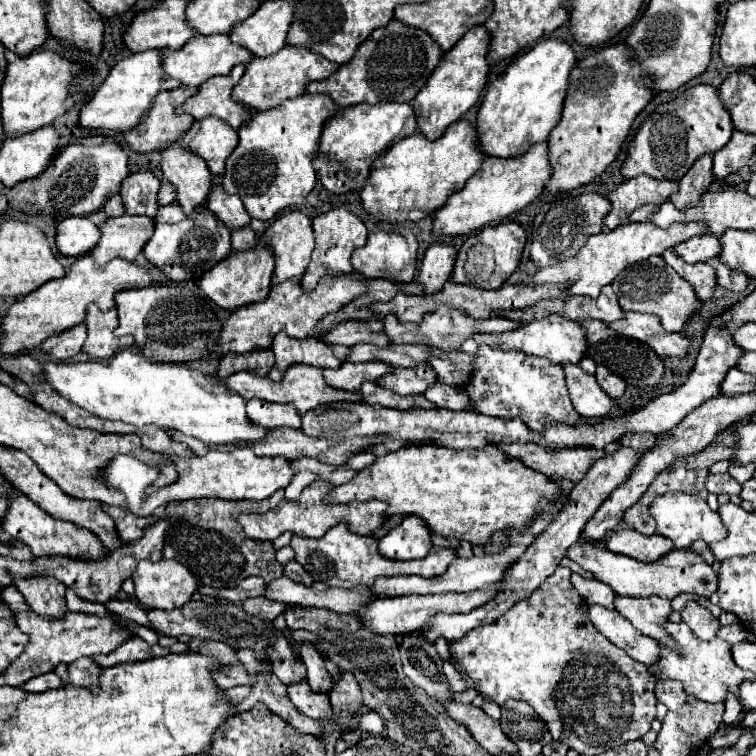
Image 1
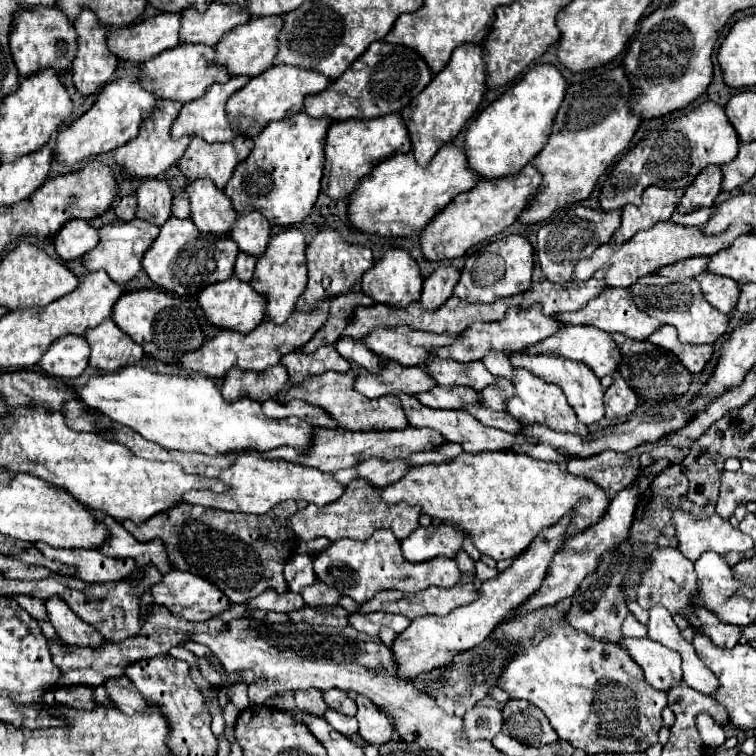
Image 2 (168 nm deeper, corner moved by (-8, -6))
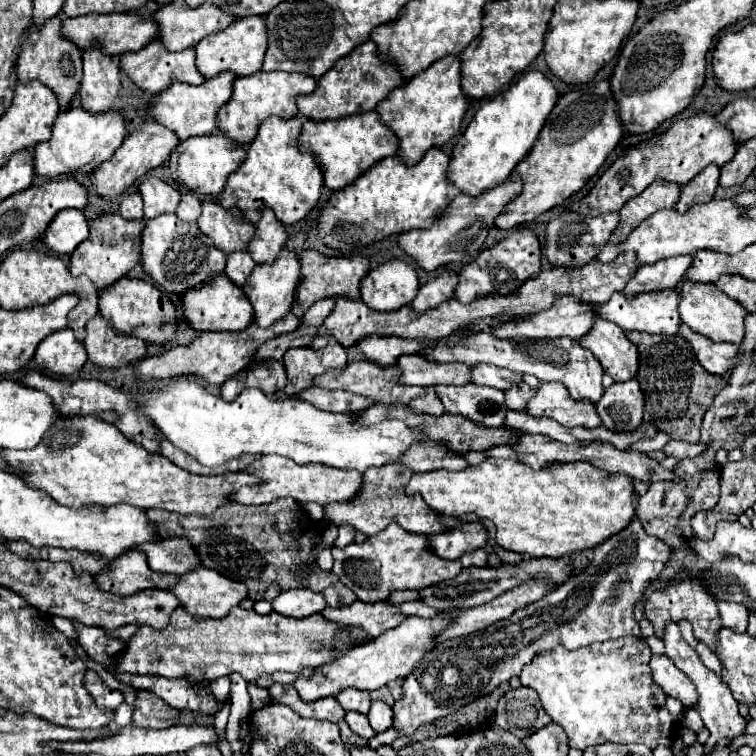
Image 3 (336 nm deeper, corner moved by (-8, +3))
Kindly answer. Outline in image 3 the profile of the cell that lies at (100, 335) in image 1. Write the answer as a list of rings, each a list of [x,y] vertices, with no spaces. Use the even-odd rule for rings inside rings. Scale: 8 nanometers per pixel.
[[[100,314],[88,320],[84,346],[88,358],[102,368],[118,368],[146,356],[146,344],[140,338],[116,332]]]

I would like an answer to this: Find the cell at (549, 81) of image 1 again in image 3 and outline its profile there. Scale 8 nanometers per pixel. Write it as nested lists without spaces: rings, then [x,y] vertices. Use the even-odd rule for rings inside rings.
[[[540,70],[524,72],[524,76],[502,94],[486,100],[454,146],[448,170],[454,184],[470,196],[478,196],[496,184],[502,184],[536,142],[556,100],[558,92],[552,80]]]

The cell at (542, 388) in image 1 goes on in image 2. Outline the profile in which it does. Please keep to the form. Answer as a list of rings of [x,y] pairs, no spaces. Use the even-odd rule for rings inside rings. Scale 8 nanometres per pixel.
[[[514,369],[514,389],[516,389],[516,395],[508,401],[508,413],[518,419],[522,425],[528,425],[528,423],[540,423],[540,425],[546,425],[554,431],[560,431],[560,433],[576,433],[576,435],[588,435],[588,427],[582,425],[578,419],[576,419],[576,413],[572,411],[572,407],[568,405],[564,393],[560,391],[560,387],[552,385],[552,383],[544,383],[542,379],[534,377],[532,373],[528,371],[522,371],[522,369]]]

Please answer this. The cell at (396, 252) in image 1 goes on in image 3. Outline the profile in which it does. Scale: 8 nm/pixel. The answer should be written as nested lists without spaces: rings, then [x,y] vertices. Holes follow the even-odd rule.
[[[388,260],[372,268],[360,282],[360,298],[378,312],[392,312],[414,300],[416,270],[404,260]]]

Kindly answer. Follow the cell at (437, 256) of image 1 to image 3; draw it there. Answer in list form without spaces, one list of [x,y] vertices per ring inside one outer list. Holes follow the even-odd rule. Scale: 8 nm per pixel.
[[[444,270],[436,278],[430,278],[426,284],[418,288],[416,298],[412,300],[412,306],[416,312],[424,312],[430,308],[436,308],[440,302],[454,296],[454,288],[458,282],[458,274],[454,270]]]

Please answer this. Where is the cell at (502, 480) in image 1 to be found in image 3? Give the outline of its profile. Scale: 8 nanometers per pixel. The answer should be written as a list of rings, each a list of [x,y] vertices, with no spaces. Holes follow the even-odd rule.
[[[492,458],[492,460],[484,460],[478,466],[468,466],[466,470],[458,470],[458,472],[432,470],[432,472],[412,474],[404,490],[406,494],[420,494],[424,502],[438,514],[462,516],[464,512],[474,512],[476,516],[492,520],[498,532],[496,536],[498,546],[534,558],[540,556],[560,558],[564,554],[594,548],[596,544],[604,542],[604,538],[610,538],[612,534],[628,526],[628,522],[634,518],[632,480],[624,474],[606,474],[604,470],[588,462],[574,462],[574,464],[552,462],[540,470],[532,470],[528,464],[522,464],[518,460]]]

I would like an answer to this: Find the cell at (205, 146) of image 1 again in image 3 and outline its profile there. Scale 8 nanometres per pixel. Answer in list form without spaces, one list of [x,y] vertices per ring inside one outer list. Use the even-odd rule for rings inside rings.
[[[222,132],[210,134],[210,136],[192,136],[176,148],[178,160],[176,160],[176,180],[186,184],[190,190],[198,190],[202,194],[218,194],[222,192],[228,174],[238,170],[238,166],[246,158],[246,150],[242,144],[236,144],[234,140],[226,138]]]

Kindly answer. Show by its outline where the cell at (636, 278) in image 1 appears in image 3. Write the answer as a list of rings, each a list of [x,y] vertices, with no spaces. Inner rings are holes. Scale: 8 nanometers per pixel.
[[[688,278],[680,286],[676,286],[676,292],[680,296],[680,304],[678,304],[680,320],[690,330],[694,330],[696,334],[702,334],[710,340],[716,340],[716,342],[734,342],[734,344],[742,342],[742,338],[744,338],[744,316],[748,312],[734,298],[720,294],[720,290],[716,290],[714,284],[692,282]]]

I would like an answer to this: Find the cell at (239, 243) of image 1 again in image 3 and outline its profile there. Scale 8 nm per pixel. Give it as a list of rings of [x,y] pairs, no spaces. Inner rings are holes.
[[[232,252],[232,254],[228,254],[228,264],[226,264],[224,272],[232,282],[242,286],[254,266],[256,266],[256,262],[250,258],[248,252]]]

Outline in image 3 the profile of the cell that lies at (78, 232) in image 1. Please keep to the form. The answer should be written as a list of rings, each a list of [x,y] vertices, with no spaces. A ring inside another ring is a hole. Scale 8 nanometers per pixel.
[[[62,210],[44,232],[46,246],[56,254],[72,254],[88,238],[88,220],[82,210]]]

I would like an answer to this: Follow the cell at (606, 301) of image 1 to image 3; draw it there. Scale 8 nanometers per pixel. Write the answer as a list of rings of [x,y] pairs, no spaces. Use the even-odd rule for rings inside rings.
[[[658,290],[658,292],[642,292],[636,296],[626,296],[624,292],[614,292],[608,302],[604,304],[594,304],[596,306],[596,316],[604,320],[616,322],[624,332],[628,330],[638,330],[638,332],[648,332],[648,334],[676,334],[680,322],[678,316],[678,294],[676,290]]]

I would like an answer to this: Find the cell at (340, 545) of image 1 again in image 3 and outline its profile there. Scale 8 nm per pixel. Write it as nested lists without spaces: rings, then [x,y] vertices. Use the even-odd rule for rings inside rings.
[[[392,522],[386,530],[368,536],[364,542],[348,544],[344,548],[330,546],[334,556],[332,572],[348,586],[362,602],[380,602],[394,590],[420,590],[436,582],[452,580],[462,570],[458,560],[444,560],[426,550],[424,542],[418,542],[414,534],[408,534],[400,524]]]

